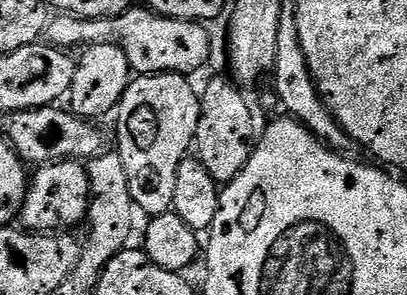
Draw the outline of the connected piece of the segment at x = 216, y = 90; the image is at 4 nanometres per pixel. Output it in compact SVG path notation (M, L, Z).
M218 75L206 89L206 94L200 96L201 121L194 143L195 159L206 166L210 178L221 186L229 184L250 162L252 152L256 149L258 127L256 116L248 105L248 100L243 96L241 85L233 82L227 75Z

